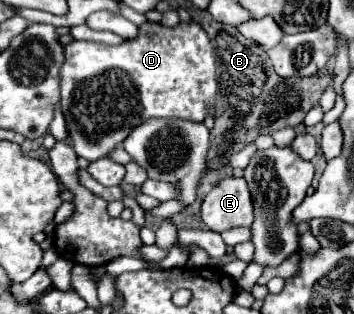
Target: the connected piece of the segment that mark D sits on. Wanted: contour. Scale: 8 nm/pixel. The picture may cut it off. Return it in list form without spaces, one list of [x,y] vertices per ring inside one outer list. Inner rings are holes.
[[[190,21],[180,23],[174,29],[168,29],[160,23],[144,23],[140,25],[140,33],[132,41],[122,41],[120,45],[102,45],[88,41],[74,41],[64,47],[66,63],[62,67],[62,83],[60,83],[60,109],[66,119],[70,147],[76,155],[98,161],[108,157],[116,147],[120,147],[126,137],[142,125],[146,119],[188,119],[188,121],[204,121],[208,107],[214,111],[216,99],[216,61],[212,53],[210,39],[206,31]]]

